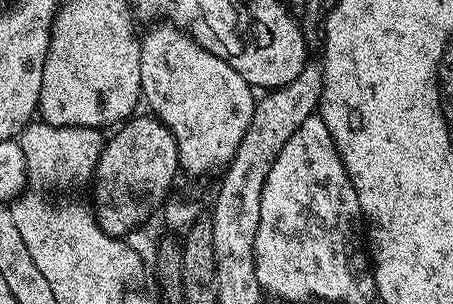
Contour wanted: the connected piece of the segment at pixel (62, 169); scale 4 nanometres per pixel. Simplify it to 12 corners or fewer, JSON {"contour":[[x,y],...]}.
{"contour":[[37,119],[19,135],[30,182],[89,181],[100,128]]}

